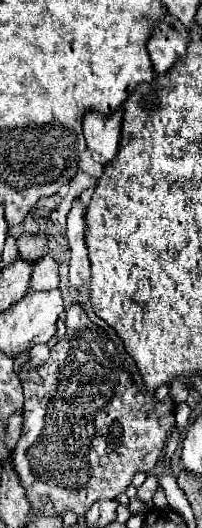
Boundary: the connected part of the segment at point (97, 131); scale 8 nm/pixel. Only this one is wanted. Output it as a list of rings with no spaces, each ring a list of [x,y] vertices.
[[[120,110],[114,116],[102,116],[96,112],[86,114],[82,122],[86,146],[96,162],[108,164],[116,156],[120,140],[120,124],[122,124]]]

